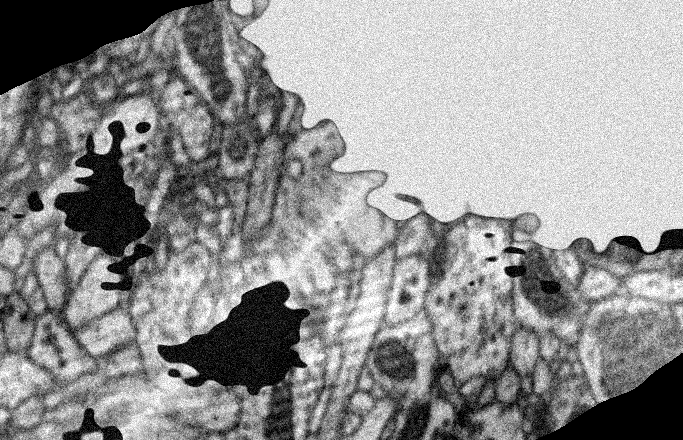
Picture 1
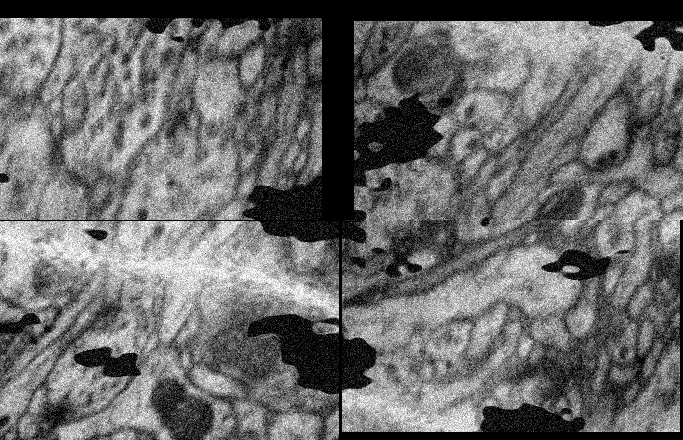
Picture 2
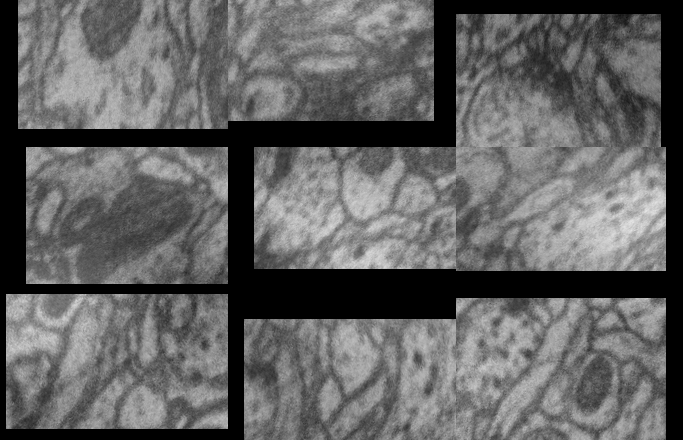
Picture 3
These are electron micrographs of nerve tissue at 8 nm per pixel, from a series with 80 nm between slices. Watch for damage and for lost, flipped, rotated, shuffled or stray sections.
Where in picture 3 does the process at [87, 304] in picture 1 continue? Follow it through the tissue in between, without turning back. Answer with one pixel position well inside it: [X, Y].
[370, 175]

